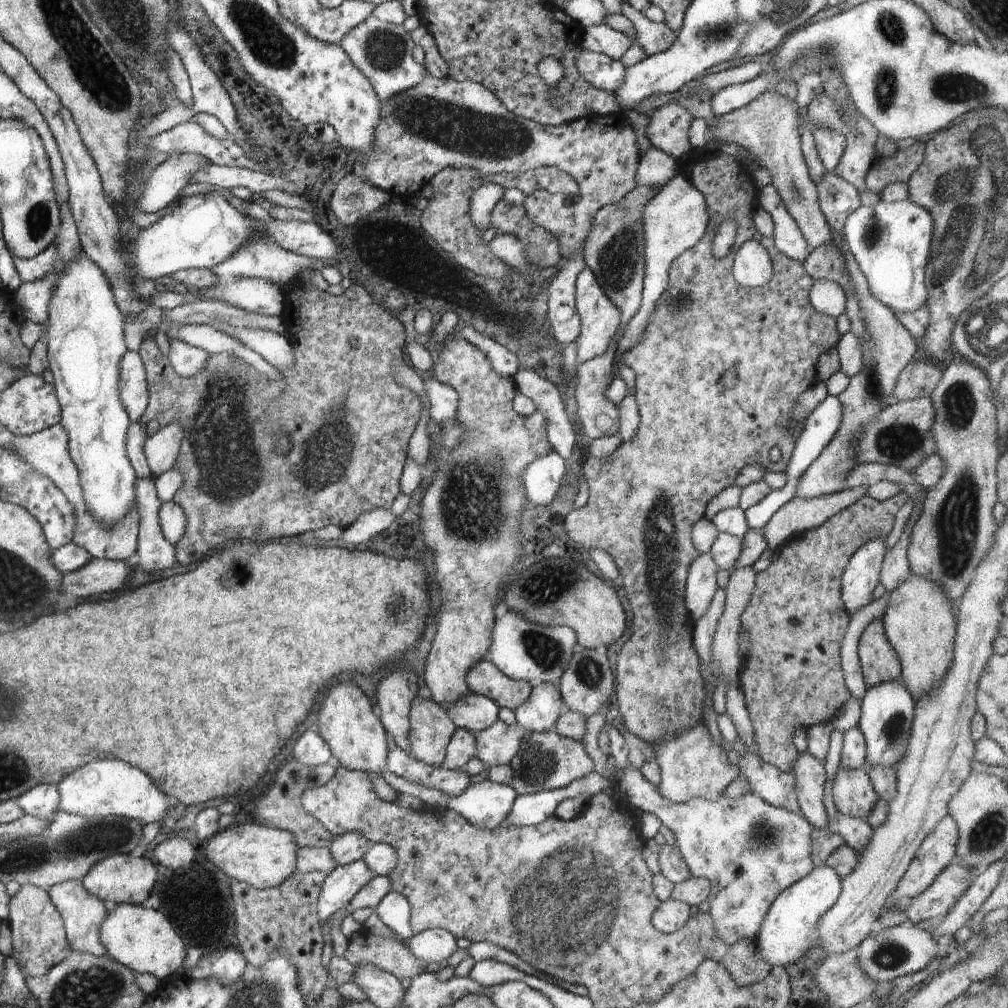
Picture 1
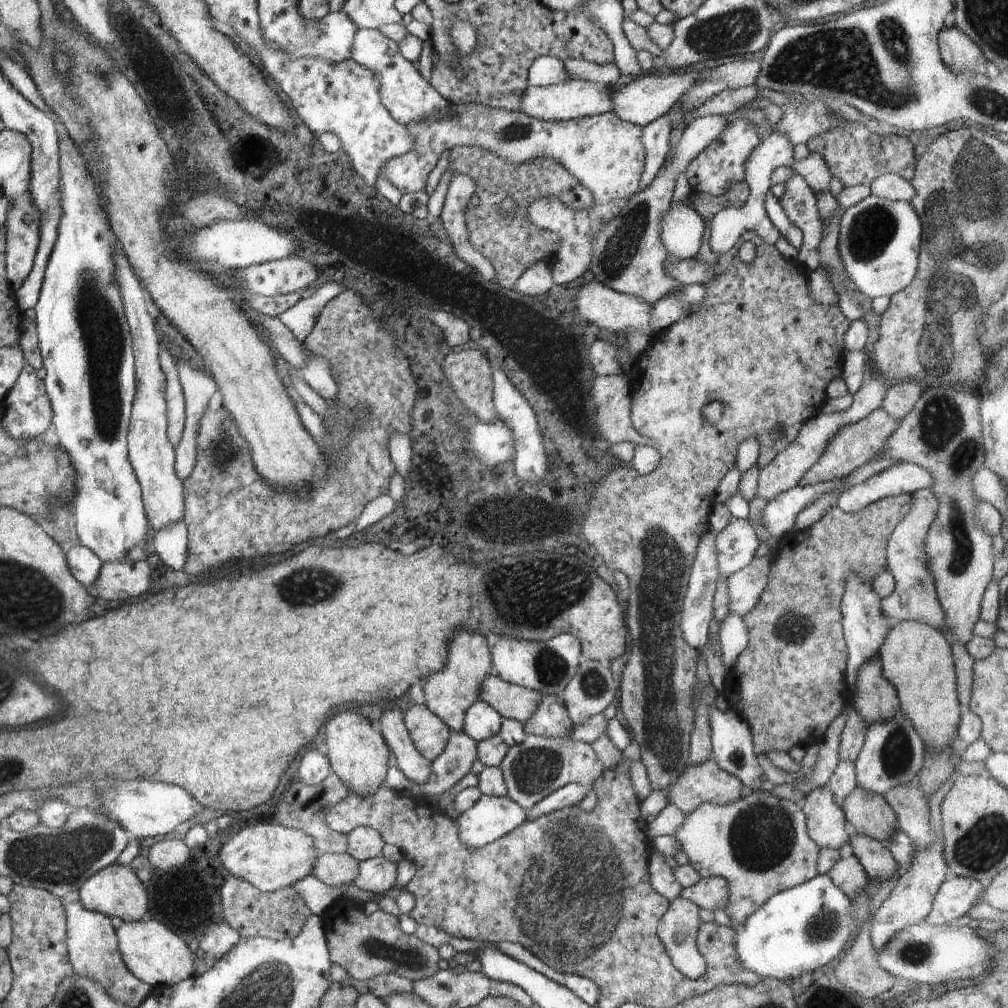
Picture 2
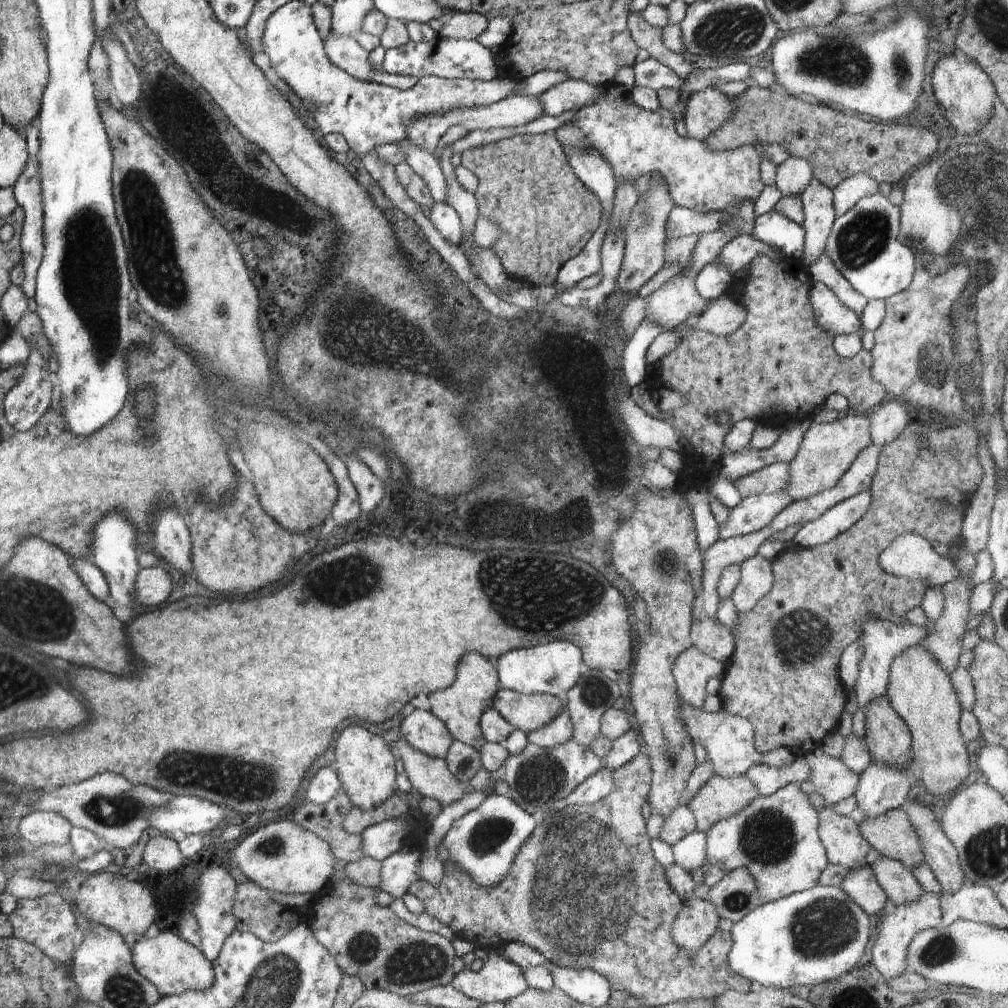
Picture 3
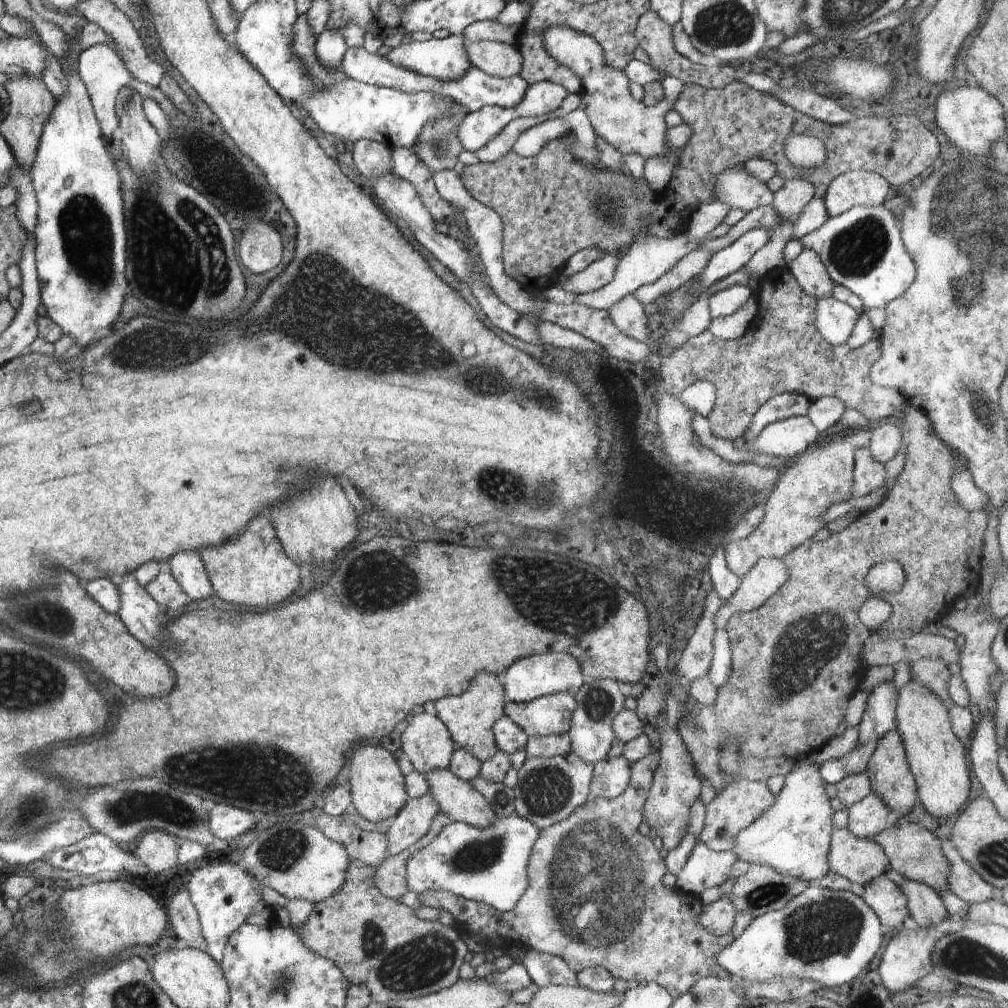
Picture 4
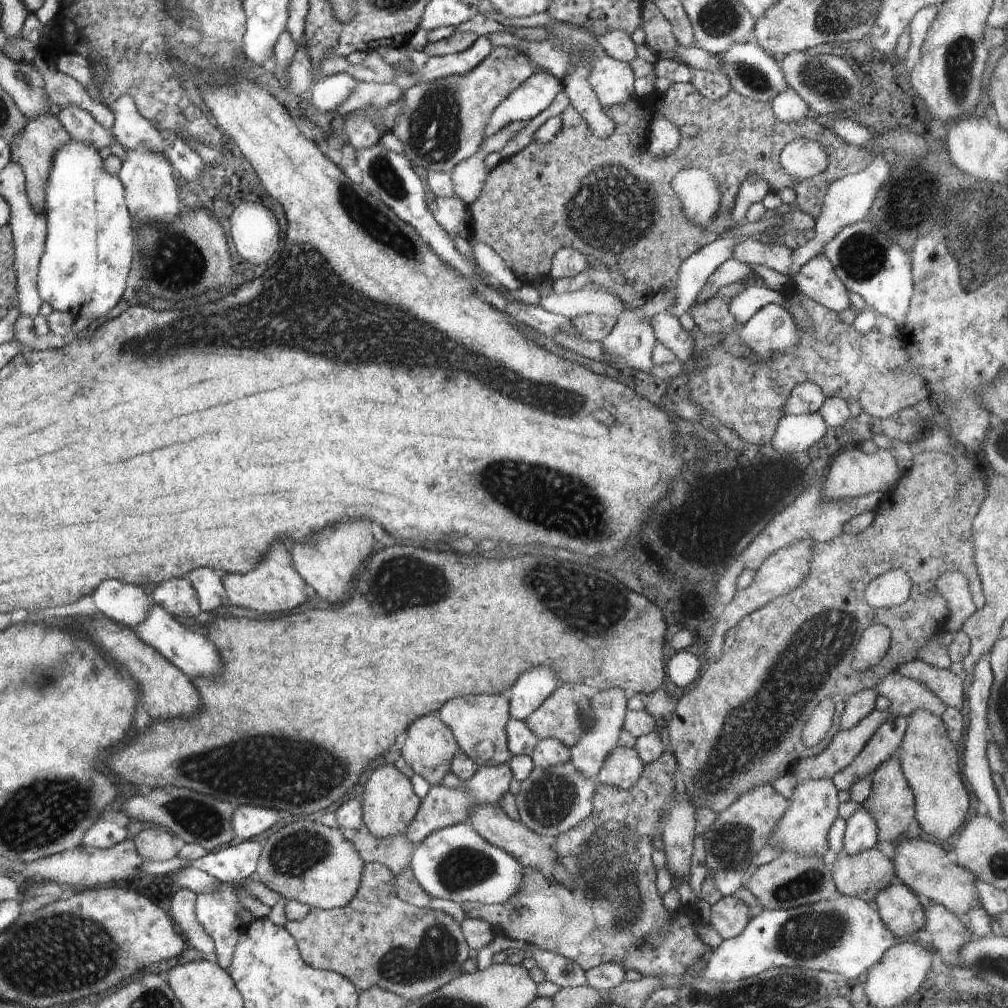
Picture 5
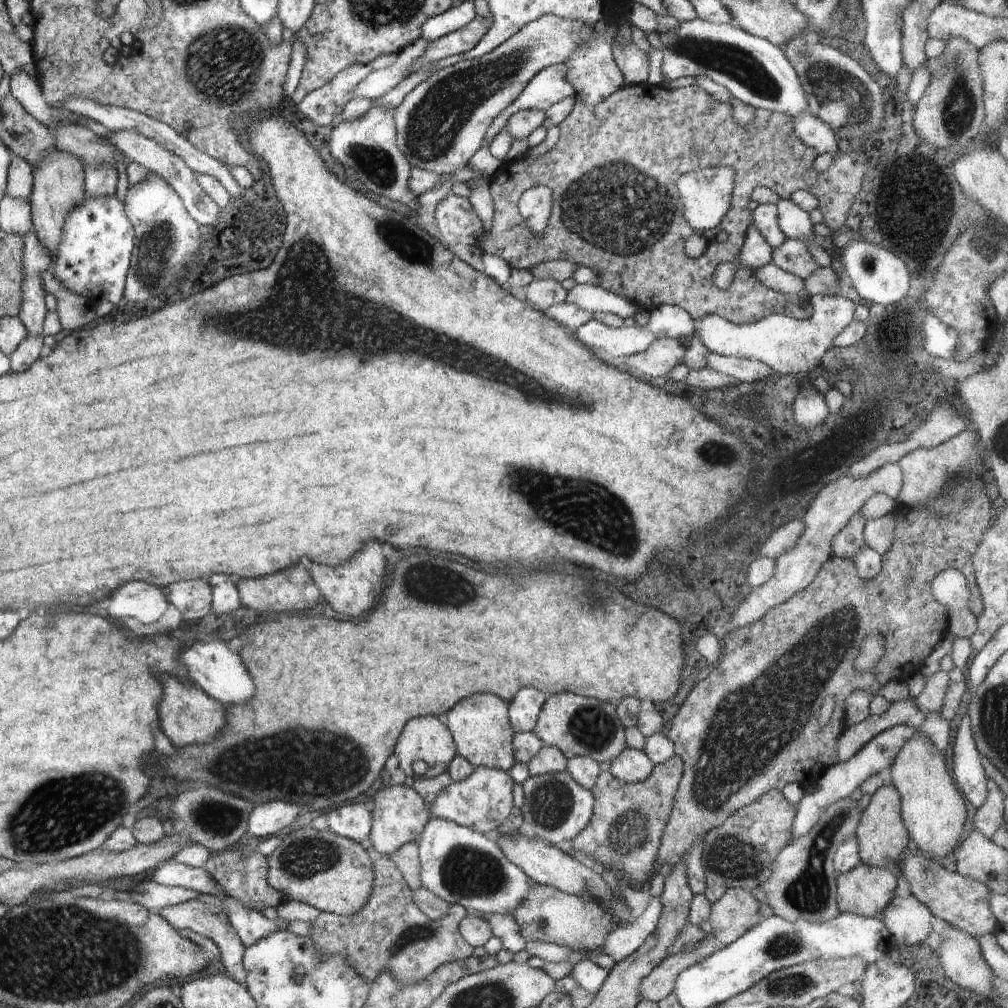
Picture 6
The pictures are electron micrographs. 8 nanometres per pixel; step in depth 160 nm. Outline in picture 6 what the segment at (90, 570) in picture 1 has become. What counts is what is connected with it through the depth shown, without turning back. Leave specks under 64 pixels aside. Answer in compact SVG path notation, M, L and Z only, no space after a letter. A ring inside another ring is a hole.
M204 579L178 581L161 587L161 591L168 602L184 614L184 621L187 623L194 624L213 610L213 592Z

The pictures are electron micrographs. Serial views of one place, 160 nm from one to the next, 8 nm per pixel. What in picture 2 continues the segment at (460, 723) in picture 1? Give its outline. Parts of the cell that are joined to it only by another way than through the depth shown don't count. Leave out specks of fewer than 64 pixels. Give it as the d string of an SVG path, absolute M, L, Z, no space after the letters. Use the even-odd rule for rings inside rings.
M480 699L466 711L463 732L479 743L500 734L503 719L497 710Z

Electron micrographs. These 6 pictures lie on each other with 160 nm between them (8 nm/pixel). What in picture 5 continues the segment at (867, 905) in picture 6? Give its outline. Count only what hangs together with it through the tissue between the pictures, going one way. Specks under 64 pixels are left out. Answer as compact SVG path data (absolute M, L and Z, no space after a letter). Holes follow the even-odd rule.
M876 847L856 856L846 855L842 850L836 855L836 858L837 863L831 873L838 894L860 899L871 905L874 905L876 895L891 885L890 882L896 875L893 862Z

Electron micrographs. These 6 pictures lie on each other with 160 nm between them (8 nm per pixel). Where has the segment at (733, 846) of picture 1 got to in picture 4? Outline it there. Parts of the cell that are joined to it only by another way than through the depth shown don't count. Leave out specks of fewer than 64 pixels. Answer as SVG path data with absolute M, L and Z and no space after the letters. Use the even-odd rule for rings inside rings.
M805 755L797 761L797 768L784 776L784 788L775 803L752 826L738 834L730 851L751 865L766 865L780 874L817 883L830 871L828 855L831 836L836 829L834 811L815 760Z

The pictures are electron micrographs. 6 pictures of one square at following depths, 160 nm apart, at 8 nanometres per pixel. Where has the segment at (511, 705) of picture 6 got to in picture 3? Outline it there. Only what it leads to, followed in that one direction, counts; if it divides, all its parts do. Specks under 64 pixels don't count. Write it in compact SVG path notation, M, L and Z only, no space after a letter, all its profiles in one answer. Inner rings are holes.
M552 641L527 649L516 649L502 654L496 660L497 677L504 689L525 695L544 693L566 700L567 692L578 684L583 658L580 648L571 642Z

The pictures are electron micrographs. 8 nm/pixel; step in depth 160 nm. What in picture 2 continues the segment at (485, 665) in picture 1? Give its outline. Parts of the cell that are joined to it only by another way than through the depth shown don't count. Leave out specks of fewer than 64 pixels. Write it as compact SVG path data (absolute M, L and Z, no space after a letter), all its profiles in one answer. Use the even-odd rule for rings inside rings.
M497 674L488 675L481 684L479 698L497 710L504 719L524 724L536 712L541 692L513 685Z

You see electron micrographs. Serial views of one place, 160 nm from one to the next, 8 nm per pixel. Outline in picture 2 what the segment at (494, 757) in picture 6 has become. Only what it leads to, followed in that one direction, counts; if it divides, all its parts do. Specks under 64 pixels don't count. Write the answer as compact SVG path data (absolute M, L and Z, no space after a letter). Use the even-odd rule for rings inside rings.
M459 631L449 640L444 668L424 680L425 705L444 721L451 732L463 732L466 711L480 700L481 684L493 673L491 650L486 644L486 637L470 631Z

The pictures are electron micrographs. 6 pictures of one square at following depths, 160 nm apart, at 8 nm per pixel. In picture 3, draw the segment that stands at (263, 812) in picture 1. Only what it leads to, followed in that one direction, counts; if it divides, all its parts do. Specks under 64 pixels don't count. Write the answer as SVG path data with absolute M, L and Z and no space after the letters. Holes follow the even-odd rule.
M341 788L329 803L317 805L308 800L302 803L294 811L292 821L328 843L336 859L353 863L366 855L362 835L348 833L343 827L344 819L353 808L352 800Z

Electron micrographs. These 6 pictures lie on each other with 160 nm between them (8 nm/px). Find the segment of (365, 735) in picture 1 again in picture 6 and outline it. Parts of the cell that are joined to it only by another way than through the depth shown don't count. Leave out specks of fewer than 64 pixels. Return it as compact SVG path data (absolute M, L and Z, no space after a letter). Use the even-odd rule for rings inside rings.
M397 785L379 791L372 800L374 809L371 811L373 819L369 844L384 856L391 855L406 843L417 842L430 814L429 806L412 787Z

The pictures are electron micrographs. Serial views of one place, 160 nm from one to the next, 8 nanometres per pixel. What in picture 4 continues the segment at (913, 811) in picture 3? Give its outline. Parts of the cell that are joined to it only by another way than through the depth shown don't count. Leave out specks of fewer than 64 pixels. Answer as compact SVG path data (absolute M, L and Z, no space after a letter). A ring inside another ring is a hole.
M938 840L938 842L944 856L947 856L951 864L948 875L950 892L970 905L997 899L994 896L994 887L973 871L973 868L954 849L955 846L951 840Z

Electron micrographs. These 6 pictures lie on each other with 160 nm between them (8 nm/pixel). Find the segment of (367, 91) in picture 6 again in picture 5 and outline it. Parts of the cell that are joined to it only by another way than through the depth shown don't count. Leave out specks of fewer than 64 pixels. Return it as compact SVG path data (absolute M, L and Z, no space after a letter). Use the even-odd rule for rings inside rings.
M338 73L325 79L316 79L310 90L311 104L320 114L337 112L337 108L346 103L348 97L354 93L358 83L348 73Z

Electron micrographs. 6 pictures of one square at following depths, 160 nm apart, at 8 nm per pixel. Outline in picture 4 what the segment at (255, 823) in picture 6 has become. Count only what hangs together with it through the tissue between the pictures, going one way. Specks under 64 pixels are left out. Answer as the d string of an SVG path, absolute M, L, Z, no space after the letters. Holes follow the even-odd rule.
M224 803L209 804L207 809L209 810L210 830L222 843L234 842L235 839L248 832L253 826L257 827L251 811Z

